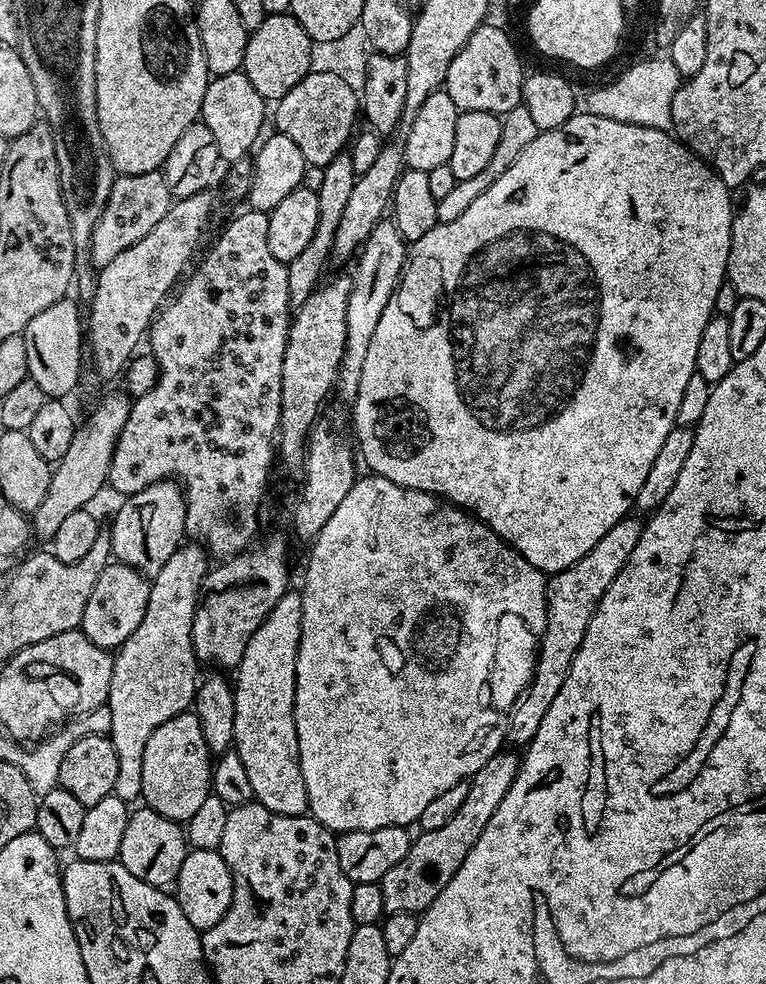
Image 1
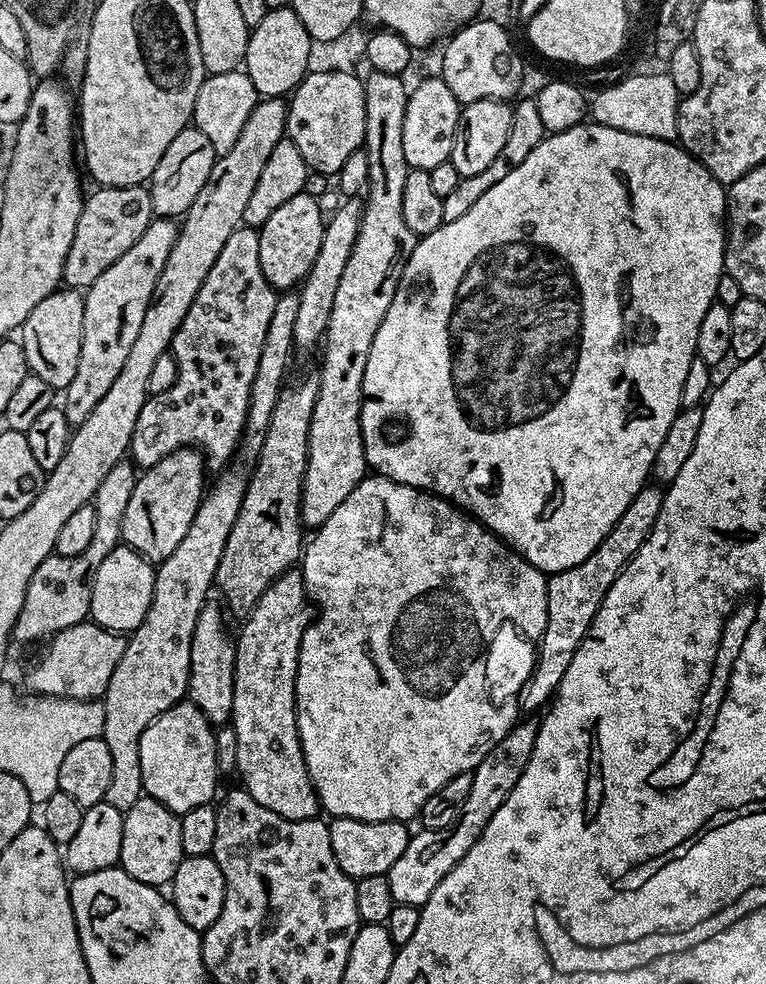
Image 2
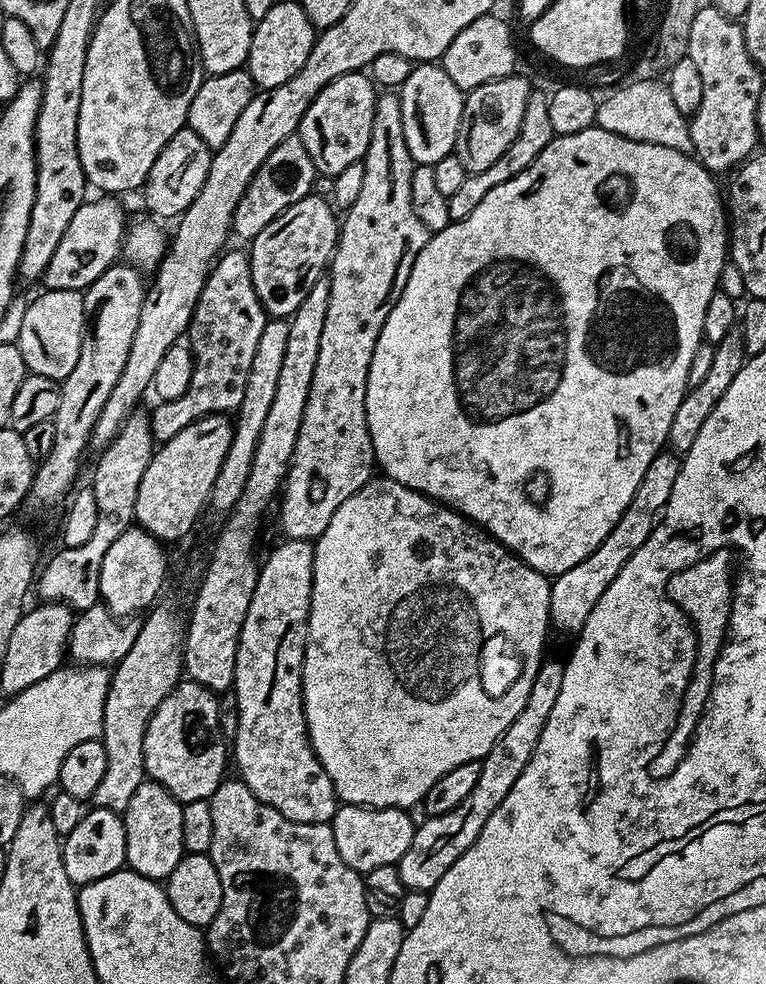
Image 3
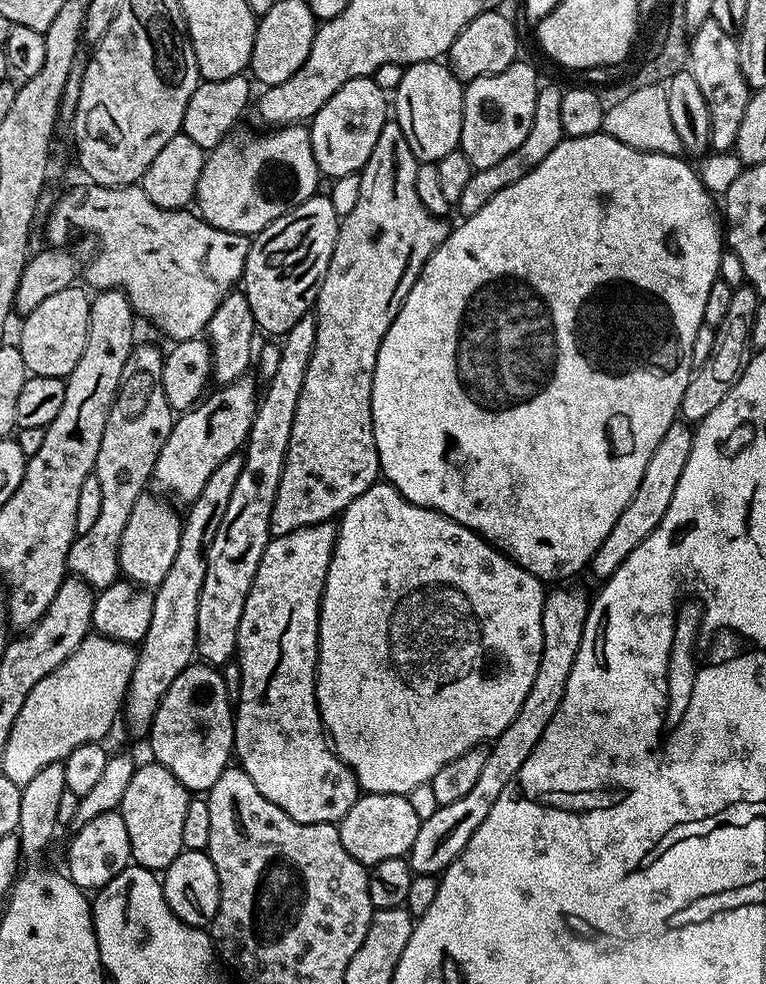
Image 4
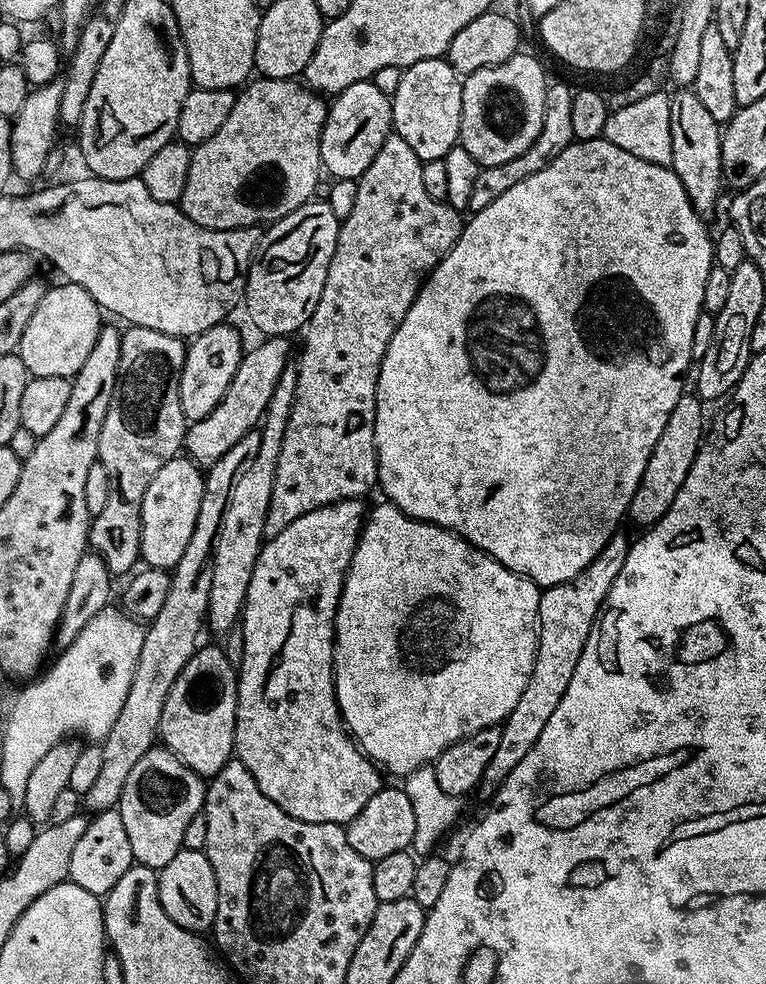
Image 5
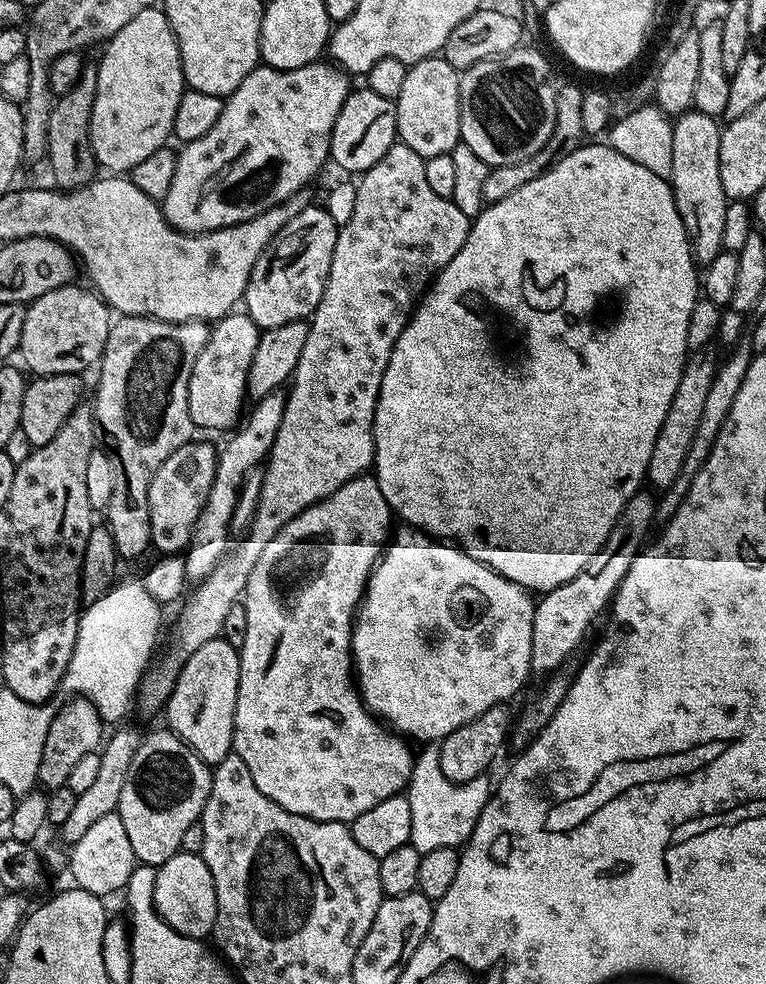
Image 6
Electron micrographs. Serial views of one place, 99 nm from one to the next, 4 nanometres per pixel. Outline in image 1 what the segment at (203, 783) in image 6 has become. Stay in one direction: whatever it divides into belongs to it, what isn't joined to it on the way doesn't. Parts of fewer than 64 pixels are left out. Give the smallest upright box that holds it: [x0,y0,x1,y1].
[118,806,189,888]

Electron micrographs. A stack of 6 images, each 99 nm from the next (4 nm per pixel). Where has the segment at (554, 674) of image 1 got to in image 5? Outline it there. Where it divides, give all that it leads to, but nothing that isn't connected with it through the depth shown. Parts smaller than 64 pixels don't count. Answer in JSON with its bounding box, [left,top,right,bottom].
[626,394,706,526]

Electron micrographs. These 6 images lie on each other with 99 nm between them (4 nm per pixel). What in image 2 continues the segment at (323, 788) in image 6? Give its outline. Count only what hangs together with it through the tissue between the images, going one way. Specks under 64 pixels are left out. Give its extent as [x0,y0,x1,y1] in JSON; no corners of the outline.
[230,570,321,820]

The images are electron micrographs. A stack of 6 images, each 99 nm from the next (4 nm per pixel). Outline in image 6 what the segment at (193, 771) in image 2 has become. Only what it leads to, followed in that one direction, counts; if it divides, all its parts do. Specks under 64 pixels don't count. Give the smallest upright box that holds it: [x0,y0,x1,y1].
[166,638,240,766]

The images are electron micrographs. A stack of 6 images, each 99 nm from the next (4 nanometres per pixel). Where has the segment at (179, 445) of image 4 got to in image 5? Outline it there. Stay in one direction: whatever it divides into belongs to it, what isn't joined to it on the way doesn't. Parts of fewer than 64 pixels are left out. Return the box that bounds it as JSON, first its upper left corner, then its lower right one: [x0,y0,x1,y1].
[183,336,290,469]

